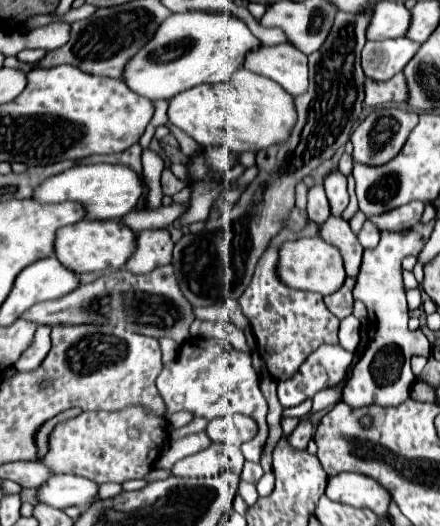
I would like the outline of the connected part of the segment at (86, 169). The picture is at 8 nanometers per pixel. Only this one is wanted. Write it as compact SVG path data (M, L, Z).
M79 164L63 174L47 178L43 186L39 186L33 194L39 202L65 202L75 200L81 202L87 210L89 220L109 220L109 218L123 218L125 214L133 212L139 198L143 196L145 184L141 174L135 174L135 170L119 164Z

